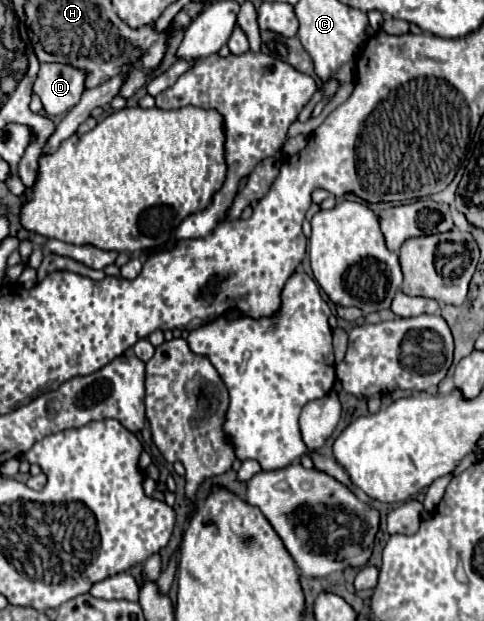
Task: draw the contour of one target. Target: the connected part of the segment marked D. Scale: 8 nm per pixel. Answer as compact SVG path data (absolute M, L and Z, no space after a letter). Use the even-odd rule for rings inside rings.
M41 63L33 93L39 95L47 115L65 115L71 111L83 93L81 71L61 63Z

